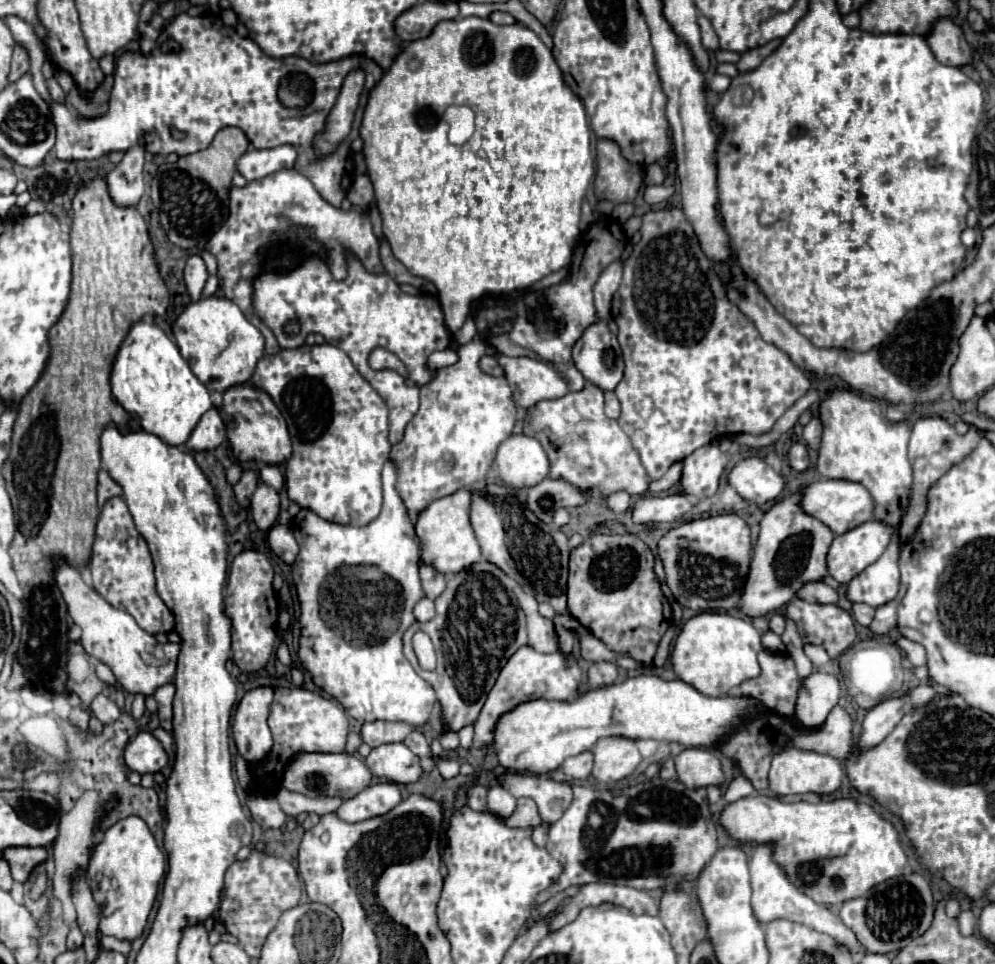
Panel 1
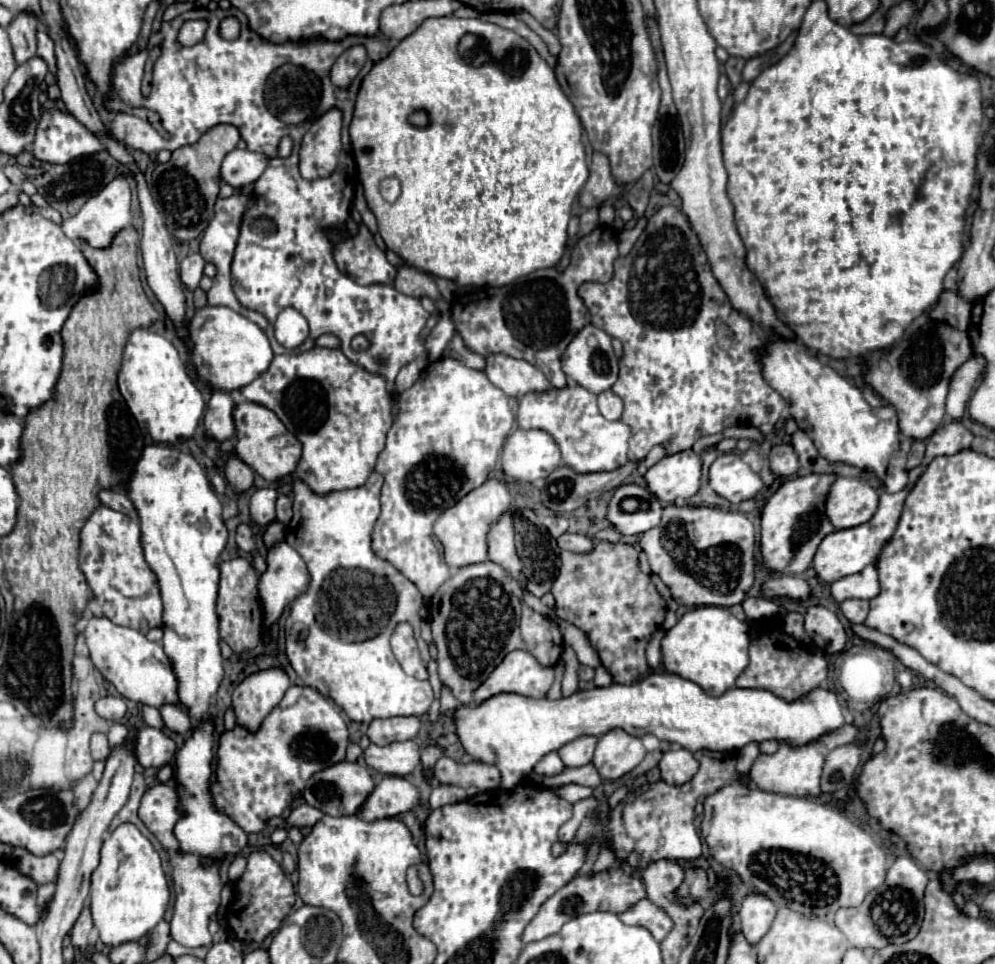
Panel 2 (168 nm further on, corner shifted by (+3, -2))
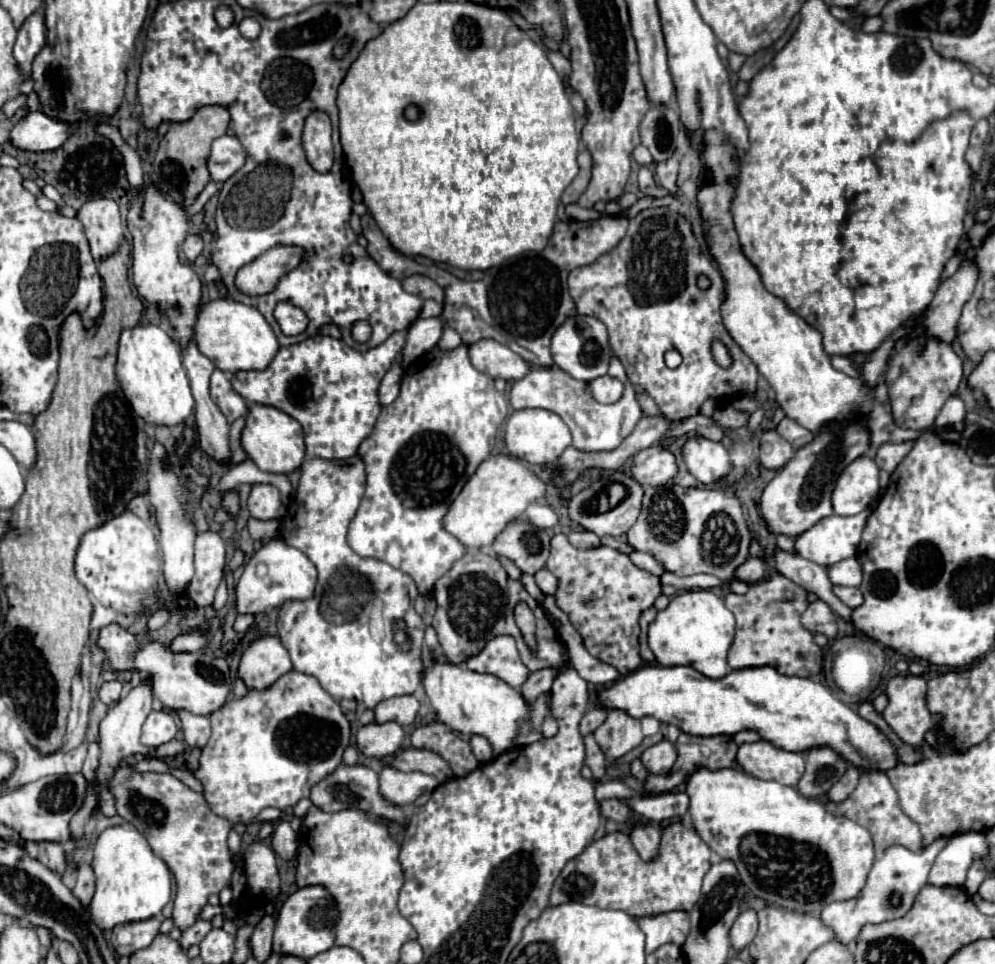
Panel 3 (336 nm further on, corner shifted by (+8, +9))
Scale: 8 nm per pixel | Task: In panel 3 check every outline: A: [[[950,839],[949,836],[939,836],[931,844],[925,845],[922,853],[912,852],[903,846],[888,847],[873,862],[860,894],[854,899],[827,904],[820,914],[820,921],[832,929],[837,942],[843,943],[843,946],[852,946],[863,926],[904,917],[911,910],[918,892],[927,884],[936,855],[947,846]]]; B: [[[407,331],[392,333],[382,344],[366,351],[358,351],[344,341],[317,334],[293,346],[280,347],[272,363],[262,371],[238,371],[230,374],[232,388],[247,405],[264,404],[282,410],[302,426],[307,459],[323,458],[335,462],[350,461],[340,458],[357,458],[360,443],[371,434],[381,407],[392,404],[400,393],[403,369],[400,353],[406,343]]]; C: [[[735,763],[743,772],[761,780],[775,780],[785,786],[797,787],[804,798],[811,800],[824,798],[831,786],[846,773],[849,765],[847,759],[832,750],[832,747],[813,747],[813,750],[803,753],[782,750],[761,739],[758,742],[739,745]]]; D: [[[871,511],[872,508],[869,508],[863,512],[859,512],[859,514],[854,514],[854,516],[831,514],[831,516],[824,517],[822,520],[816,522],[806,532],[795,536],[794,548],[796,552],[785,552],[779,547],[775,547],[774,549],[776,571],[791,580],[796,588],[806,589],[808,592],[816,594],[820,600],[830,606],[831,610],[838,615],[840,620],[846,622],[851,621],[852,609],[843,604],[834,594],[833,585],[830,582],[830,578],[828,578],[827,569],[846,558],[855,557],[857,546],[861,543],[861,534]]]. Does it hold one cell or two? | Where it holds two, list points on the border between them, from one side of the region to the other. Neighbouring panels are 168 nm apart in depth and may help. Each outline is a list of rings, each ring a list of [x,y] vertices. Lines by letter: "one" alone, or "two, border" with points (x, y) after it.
A: one
B: two, border (399, 361), (395, 362), (380, 380), (378, 403), (381, 406)
C: two, border (805, 753), (804, 768), (797, 781), (797, 786)
D: two, border (794, 552), (811, 560), (827, 568)

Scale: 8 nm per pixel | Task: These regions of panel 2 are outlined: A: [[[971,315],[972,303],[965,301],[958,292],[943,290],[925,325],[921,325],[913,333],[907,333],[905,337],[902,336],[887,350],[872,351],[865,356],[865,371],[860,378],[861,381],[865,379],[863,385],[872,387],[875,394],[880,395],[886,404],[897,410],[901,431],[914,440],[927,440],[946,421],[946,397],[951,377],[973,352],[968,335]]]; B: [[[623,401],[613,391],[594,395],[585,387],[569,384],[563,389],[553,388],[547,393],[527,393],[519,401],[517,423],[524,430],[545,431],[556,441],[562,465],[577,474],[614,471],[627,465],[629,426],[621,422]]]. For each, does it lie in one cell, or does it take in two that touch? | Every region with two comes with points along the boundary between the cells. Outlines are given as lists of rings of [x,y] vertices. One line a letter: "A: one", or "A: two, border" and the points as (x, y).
A: two, border (929, 318), (944, 320), (954, 328), (967, 332)
B: two, border (599, 395), (598, 410), (607, 419), (619, 420)

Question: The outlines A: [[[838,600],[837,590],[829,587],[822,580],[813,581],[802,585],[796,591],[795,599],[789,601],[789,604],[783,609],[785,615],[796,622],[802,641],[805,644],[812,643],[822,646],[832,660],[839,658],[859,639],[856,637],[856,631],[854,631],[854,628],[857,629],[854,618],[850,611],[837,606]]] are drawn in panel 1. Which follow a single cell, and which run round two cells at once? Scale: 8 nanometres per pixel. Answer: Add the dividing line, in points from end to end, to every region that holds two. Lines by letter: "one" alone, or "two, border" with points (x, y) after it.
A: two, border (795, 598), (802, 598), (808, 603), (836, 604)

